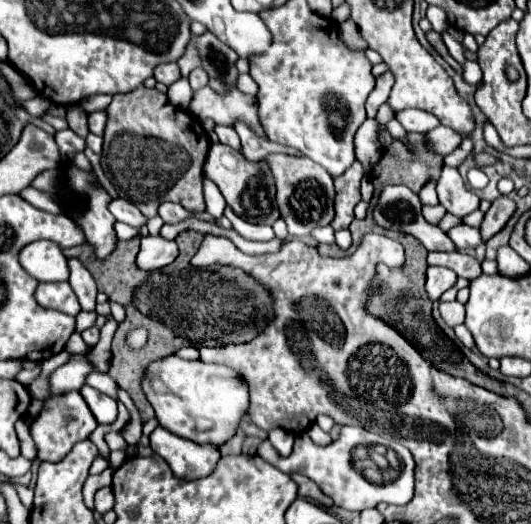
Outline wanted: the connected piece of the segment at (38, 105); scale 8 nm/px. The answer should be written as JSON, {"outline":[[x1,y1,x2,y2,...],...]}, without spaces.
{"outline":[[41,95,22,103,22,106,27,110,27,112,33,116,44,115,50,105,51,101,45,99,45,97,41,97]]}

